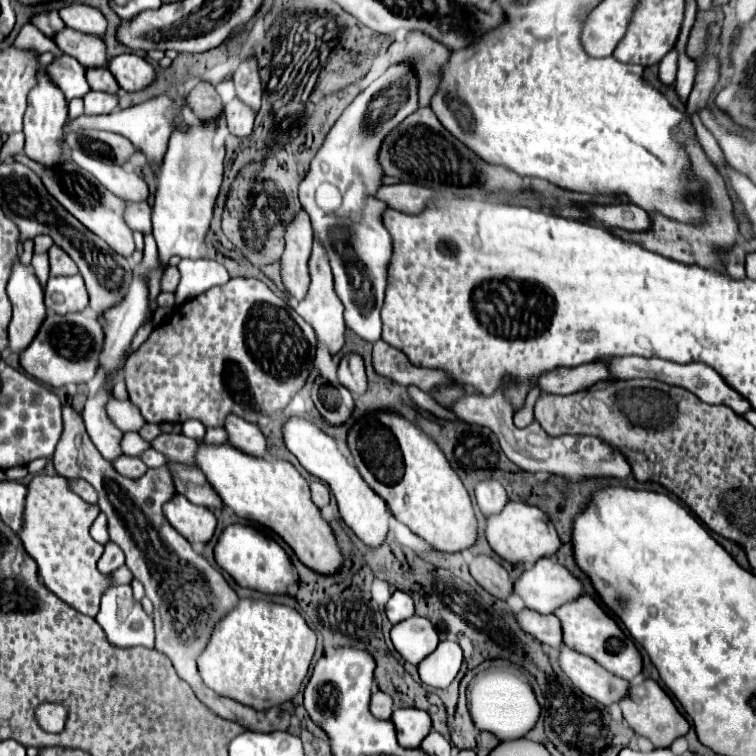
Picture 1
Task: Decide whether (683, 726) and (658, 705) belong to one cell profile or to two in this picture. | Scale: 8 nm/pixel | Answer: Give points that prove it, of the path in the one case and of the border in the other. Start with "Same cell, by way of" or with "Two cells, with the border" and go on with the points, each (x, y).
Same cell, by way of (672, 717)

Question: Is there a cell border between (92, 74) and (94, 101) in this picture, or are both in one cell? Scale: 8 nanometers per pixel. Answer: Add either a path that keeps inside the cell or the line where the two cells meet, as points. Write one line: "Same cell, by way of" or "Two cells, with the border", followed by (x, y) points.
Two cells, with the border (91, 89), (100, 92), (109, 92), (110, 94), (120, 96)

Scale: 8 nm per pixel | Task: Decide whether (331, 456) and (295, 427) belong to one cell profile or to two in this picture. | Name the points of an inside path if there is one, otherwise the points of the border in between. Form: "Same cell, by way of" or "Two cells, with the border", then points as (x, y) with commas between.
Same cell, by way of (310, 448)

